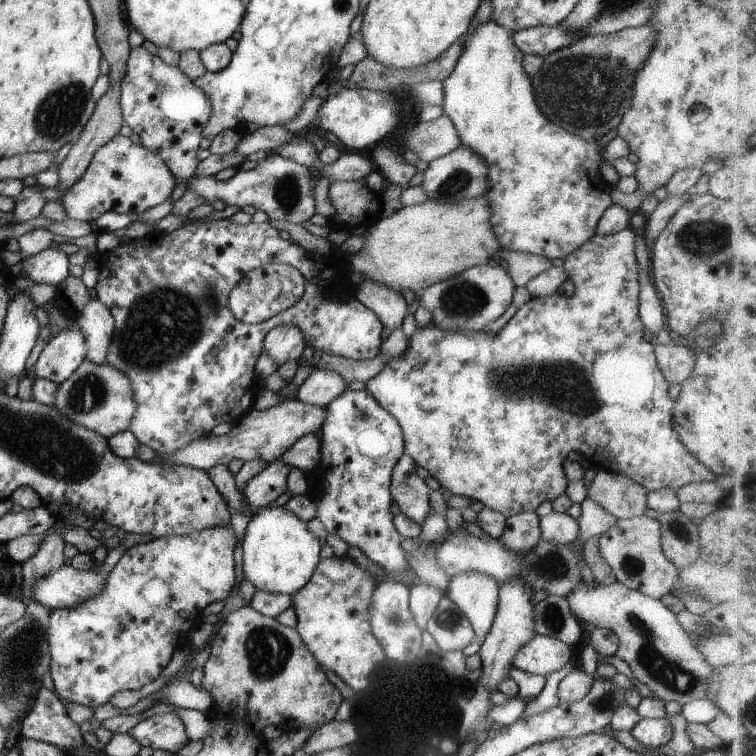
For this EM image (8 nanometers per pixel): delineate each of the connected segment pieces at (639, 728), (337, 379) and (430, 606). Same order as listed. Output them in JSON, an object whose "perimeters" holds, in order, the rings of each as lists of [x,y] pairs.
{"perimeters":[[[[667,717],[640,718],[628,733],[643,747],[654,749],[671,740],[672,725]]],[[[315,368],[297,388],[294,398],[305,404],[325,407],[340,392],[347,390],[347,385],[339,374]]],[[[414,582],[409,586],[408,607],[416,625],[424,630],[441,597],[445,595],[440,588],[421,582]]]]}

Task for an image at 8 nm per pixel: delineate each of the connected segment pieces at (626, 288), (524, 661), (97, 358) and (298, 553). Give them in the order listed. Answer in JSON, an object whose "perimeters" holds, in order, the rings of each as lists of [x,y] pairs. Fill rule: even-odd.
{"perimeters":[[[[627,226],[616,233],[593,235],[563,259],[561,267],[574,284],[573,296],[565,298],[561,294],[553,293],[548,297],[531,297],[516,309],[514,315],[496,333],[488,333],[485,330],[445,332],[442,328],[431,324],[431,322],[424,327],[416,327],[408,338],[407,350],[405,350],[404,354],[389,359],[379,373],[366,381],[363,389],[375,398],[399,423],[404,440],[404,453],[413,459],[416,466],[425,468],[428,474],[433,476],[445,490],[449,490],[449,492],[457,496],[465,496],[482,502],[485,507],[493,509],[505,517],[521,511],[534,511],[544,500],[552,501],[565,492],[568,482],[561,466],[563,458],[579,456],[592,459],[596,468],[613,471],[633,479],[633,482],[636,482],[647,491],[659,489],[676,491],[687,483],[719,481],[706,466],[703,466],[690,452],[687,452],[672,427],[674,400],[667,393],[670,384],[663,378],[662,372],[659,370],[653,346],[650,342],[643,340],[644,326],[637,314],[639,299],[638,266],[635,261],[634,251],[635,235],[635,229],[631,226]],[[607,350],[611,350],[611,354],[617,354],[617,350],[629,354],[629,368],[623,368],[623,372],[619,372],[623,376],[625,390],[629,390],[629,398],[625,398],[629,404],[621,402],[623,396],[625,396],[621,392],[617,392],[617,402],[609,404],[609,402],[603,402],[601,398],[597,398],[597,390],[589,390],[593,360],[595,360],[595,356],[599,356],[599,354],[603,354]]],[[[535,634],[518,649],[511,666],[534,675],[547,676],[559,670],[571,658],[569,645],[545,635]]],[[[96,298],[87,301],[83,310],[74,318],[86,340],[85,359],[94,365],[103,365],[107,354],[114,320],[109,309]]],[[[264,506],[253,509],[252,515],[244,529],[242,554],[242,574],[255,589],[268,593],[279,593],[293,596],[311,578],[319,560],[319,549],[322,547],[317,537],[307,528],[306,522],[283,506]]]]}

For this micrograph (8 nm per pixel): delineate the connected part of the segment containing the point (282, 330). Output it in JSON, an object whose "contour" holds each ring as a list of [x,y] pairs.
{"contour":[[[277,325],[264,336],[261,352],[265,352],[274,364],[297,361],[305,348],[301,331],[293,325]]]}

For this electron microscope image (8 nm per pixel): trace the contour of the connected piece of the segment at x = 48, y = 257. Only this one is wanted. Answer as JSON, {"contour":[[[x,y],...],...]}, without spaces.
{"contour":[[[47,247],[23,260],[23,276],[34,284],[58,285],[68,274],[68,255],[57,248]]]}

